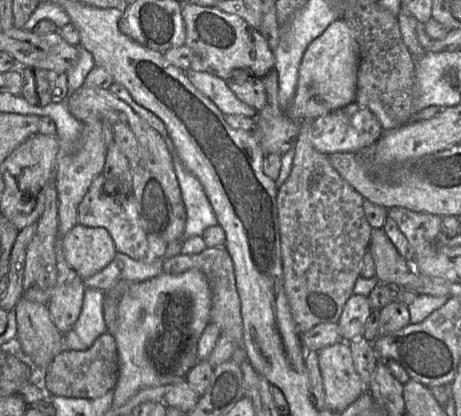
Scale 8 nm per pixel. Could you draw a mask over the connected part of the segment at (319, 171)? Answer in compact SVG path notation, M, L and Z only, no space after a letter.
M301 120L290 175L277 190L283 284L292 319L300 334L321 323L339 322L355 282L361 276L363 256L369 250L373 230L363 209L365 198L340 176L331 165L328 154L313 146L310 139L312 121Z

